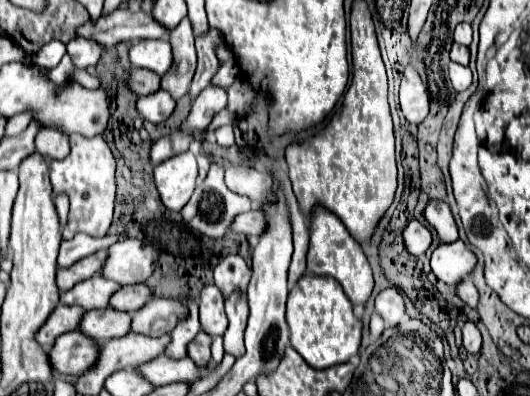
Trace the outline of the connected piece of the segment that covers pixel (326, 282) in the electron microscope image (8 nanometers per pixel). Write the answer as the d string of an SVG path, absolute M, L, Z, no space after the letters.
M304 275L288 295L286 321L290 327L292 347L316 369L328 369L350 361L358 353L362 337L362 321L354 317L352 303L340 289L340 283L332 277Z

